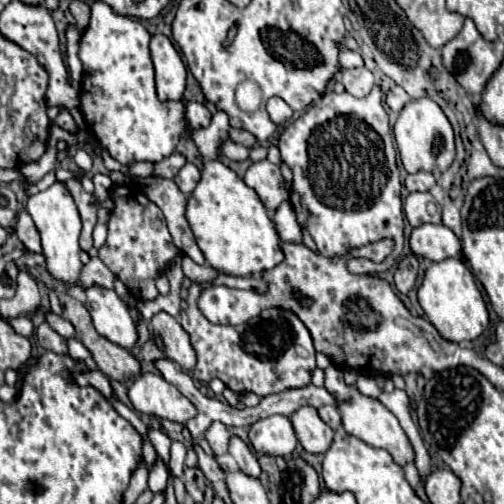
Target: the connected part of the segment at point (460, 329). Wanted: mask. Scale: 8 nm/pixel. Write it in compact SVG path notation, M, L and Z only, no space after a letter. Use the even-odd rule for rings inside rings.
M447 258L443 262L433 262L423 276L419 286L419 304L427 314L427 320L439 330L439 334L451 342L475 340L489 324L489 312L483 296L475 284L475 276L469 268L457 260Z

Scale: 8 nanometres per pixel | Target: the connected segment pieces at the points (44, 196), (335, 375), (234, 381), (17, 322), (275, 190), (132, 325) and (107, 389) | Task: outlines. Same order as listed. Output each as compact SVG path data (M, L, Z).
M55 182L43 192L37 192L27 200L27 212L31 214L43 244L43 254L47 256L47 270L53 278L63 282L65 286L75 286L81 270L79 260L79 232L81 232L81 218L77 212L77 206L73 204L73 196L69 196L69 190L63 182Z
M329 366L325 370L325 388L337 400L337 408L341 414L341 428L345 432L349 432L351 436L357 436L359 440L365 440L367 444L371 444L375 448L385 448L393 456L393 460L401 466L405 466L407 462L413 462L413 458L415 458L413 448L411 448L403 428L399 426L399 420L377 398L369 398L369 396L361 394L355 386L345 384L341 366Z
M191 284L189 286L189 296L187 296L187 310L181 312L179 322L181 326L189 332L191 344L197 352L197 366L193 376L201 382L209 382L211 378L219 378L227 388L233 392L253 392L257 396L269 396L283 392L285 388L303 388L311 384L311 374L317 368L315 364L315 348L313 348L313 338L309 336L309 330L305 324L297 318L297 314L279 308L279 314L275 310L263 310L257 318L251 318L249 322L241 326L213 326L203 314L197 310L197 298L203 290L203 284Z
M25 316L7 320L7 322L9 322L9 324L13 326L13 330L15 330L17 334L21 334L21 336L31 336L31 334L33 334L33 324L31 324L31 320L25 318Z
M261 160L249 166L245 174L245 184L257 192L261 202L267 210L277 210L283 200L289 198L289 190L283 184L283 176L279 166L271 164L269 160Z
M89 288L87 294L87 310L93 318L95 330L105 336L107 340L133 350L139 342L137 322L131 316L129 308L121 302L121 298L107 288Z
M87 370L87 372L71 372L71 380L75 384L81 384L81 386L93 386L97 388L105 398L111 398L111 384L109 384L109 378L103 376L99 370Z

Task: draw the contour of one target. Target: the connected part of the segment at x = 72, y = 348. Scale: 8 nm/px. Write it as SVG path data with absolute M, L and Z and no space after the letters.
M71 338L71 340L67 340L67 344L69 344L69 356L73 358L73 360L85 360L85 358L89 358L91 354L89 354L89 350L77 340L77 338Z

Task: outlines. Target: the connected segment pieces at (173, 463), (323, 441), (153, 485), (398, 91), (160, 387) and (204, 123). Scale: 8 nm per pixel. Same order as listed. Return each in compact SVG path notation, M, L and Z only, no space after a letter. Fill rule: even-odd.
M172 441L169 468L174 478L182 477L185 469L186 446L180 441Z
M309 406L299 408L291 416L291 422L295 428L297 440L307 452L313 452L313 454L325 452L325 448L329 448L329 444L333 442L335 432L319 418L315 408L309 408Z
M157 460L157 464L153 466L153 470L149 474L149 490L151 492L165 492L165 482L167 482L167 470L165 470L163 462Z
M395 86L395 88L391 88L387 94L385 94L385 104L391 108L391 110L395 110L395 112L399 112L405 104L409 104L411 102L411 98L409 98L409 94L401 88L401 86Z
M141 374L129 388L129 400L137 412L185 424L197 414L195 406L161 374Z
M189 102L187 110L185 110L185 118L187 118L189 126L193 126L193 128L207 128L209 120L211 120L211 112L207 110L205 104Z

